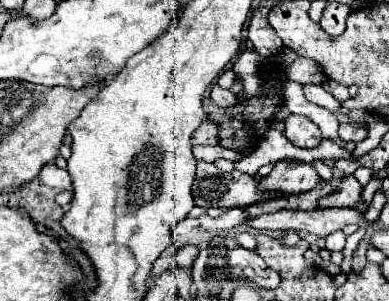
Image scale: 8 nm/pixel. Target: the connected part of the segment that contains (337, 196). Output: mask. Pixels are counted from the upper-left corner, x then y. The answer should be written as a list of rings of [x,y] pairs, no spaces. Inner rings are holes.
[[[347,176],[341,180],[341,186],[339,186],[339,192],[333,192],[329,196],[323,196],[319,200],[319,206],[321,208],[329,208],[329,206],[357,206],[361,212],[367,210],[365,204],[359,202],[361,198],[361,184],[357,182],[355,176]]]

